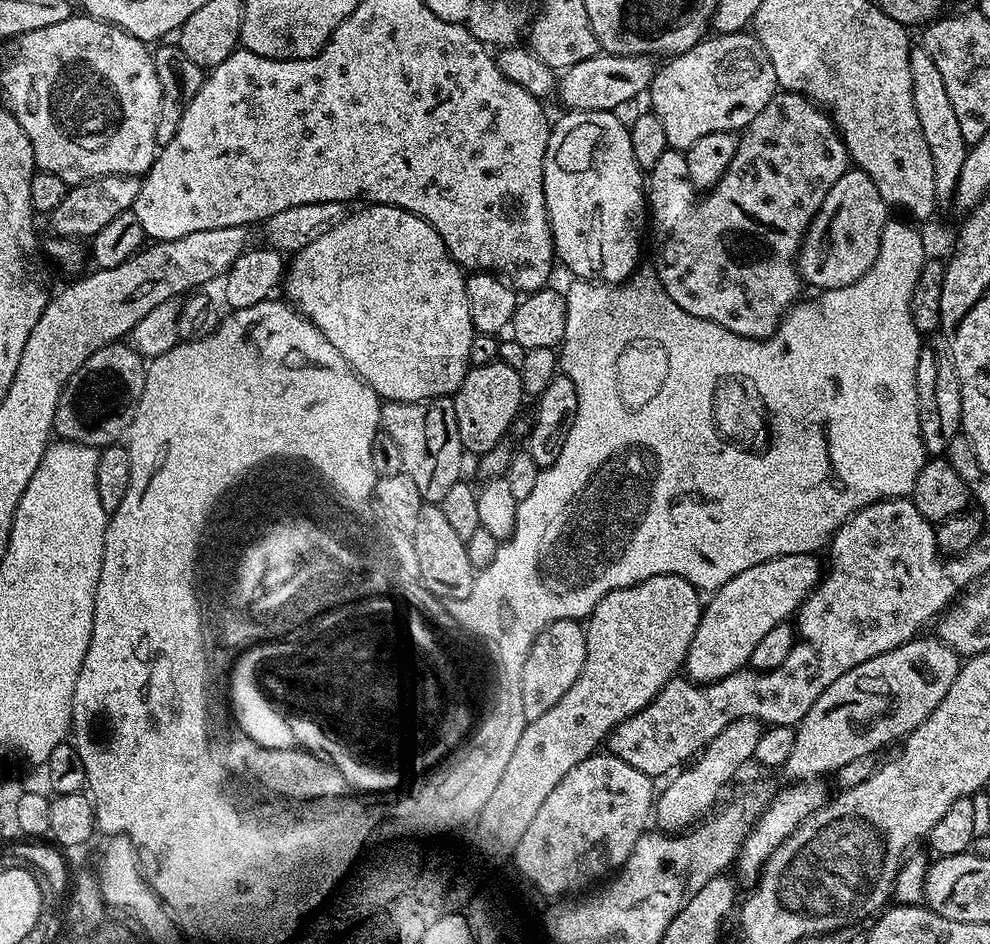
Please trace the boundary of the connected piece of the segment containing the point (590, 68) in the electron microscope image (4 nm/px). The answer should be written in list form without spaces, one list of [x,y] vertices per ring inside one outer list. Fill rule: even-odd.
[[[597,54],[563,69],[558,76],[558,97],[573,112],[610,112],[622,102],[643,97],[652,87],[657,65],[651,56]]]

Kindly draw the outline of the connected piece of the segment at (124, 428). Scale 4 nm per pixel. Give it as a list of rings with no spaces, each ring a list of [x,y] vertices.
[[[131,343],[102,346],[94,350],[64,384],[54,410],[52,431],[62,440],[97,450],[104,448],[119,437],[116,436],[119,432],[120,435],[127,433],[145,386],[146,360]]]

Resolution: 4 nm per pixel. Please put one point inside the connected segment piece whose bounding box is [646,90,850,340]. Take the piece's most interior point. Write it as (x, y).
(730, 257)

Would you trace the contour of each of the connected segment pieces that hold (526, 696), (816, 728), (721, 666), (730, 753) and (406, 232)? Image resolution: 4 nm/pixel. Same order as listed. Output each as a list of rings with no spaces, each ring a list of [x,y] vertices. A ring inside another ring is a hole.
[[[559,620],[548,624],[533,642],[522,672],[522,700],[528,720],[546,714],[546,710],[550,710],[550,706],[554,706],[554,702],[558,702],[558,698],[578,682],[578,674],[582,674],[582,666],[586,662],[584,629],[585,625],[579,620]]]
[[[913,638],[908,640],[902,646],[898,646],[894,650],[890,650],[886,654],[878,654],[878,658],[870,658],[866,662],[862,662],[862,666],[854,666],[854,670],[846,670],[846,674],[842,674],[842,678],[830,682],[830,686],[826,686],[826,690],[822,690],[822,694],[818,694],[818,702],[814,702],[814,706],[810,706],[810,710],[801,718],[799,724],[795,725],[796,737],[794,738],[794,751],[790,753],[790,758],[786,758],[782,772],[783,775],[789,776],[789,781],[799,782],[802,780],[814,780],[817,778],[827,777],[829,774],[835,774],[839,768],[846,766],[846,762],[854,762],[854,758],[862,758],[879,753],[879,748],[884,748],[887,744],[895,745],[897,742],[903,741],[905,736],[909,736],[914,729],[922,722],[926,722],[926,718],[938,706],[938,702],[942,702],[942,698],[946,698],[946,690],[950,690],[950,686],[954,686],[954,678],[958,678],[962,657],[960,653],[955,652],[950,646],[946,646],[939,638],[932,640],[920,640],[924,638]]]
[[[811,552],[786,554],[758,562],[758,566],[742,570],[742,574],[715,589],[703,605],[698,630],[694,630],[694,642],[690,642],[687,675],[699,685],[713,684],[747,669],[758,642],[762,642],[774,626],[795,617],[800,603],[820,585],[821,575],[822,560],[819,555]]]
[[[753,716],[734,718],[734,722],[730,722],[730,726],[722,730],[722,734],[715,736],[704,747],[703,752],[699,753],[687,766],[681,767],[667,781],[669,784],[661,792],[659,789],[654,800],[655,823],[657,820],[660,823],[657,825],[669,834],[680,834],[699,825],[721,803],[720,795],[723,794],[724,787],[735,778],[736,771],[747,760],[751,761],[755,757],[758,738],[764,733],[764,729],[765,725]]]
[[[368,204],[360,206],[357,212],[349,211],[343,220],[338,221],[309,244],[301,248],[291,257],[283,276],[282,288],[288,291],[287,299],[294,302],[303,316],[334,345],[334,350],[350,362],[350,366],[376,391],[381,401],[401,400],[402,402],[414,402],[415,400],[432,400],[436,396],[451,397],[458,390],[462,378],[469,370],[470,342],[475,338],[477,331],[472,327],[470,318],[470,306],[466,302],[465,269],[454,262],[452,255],[446,250],[442,238],[420,216],[410,214],[404,208],[390,206],[389,204]]]

